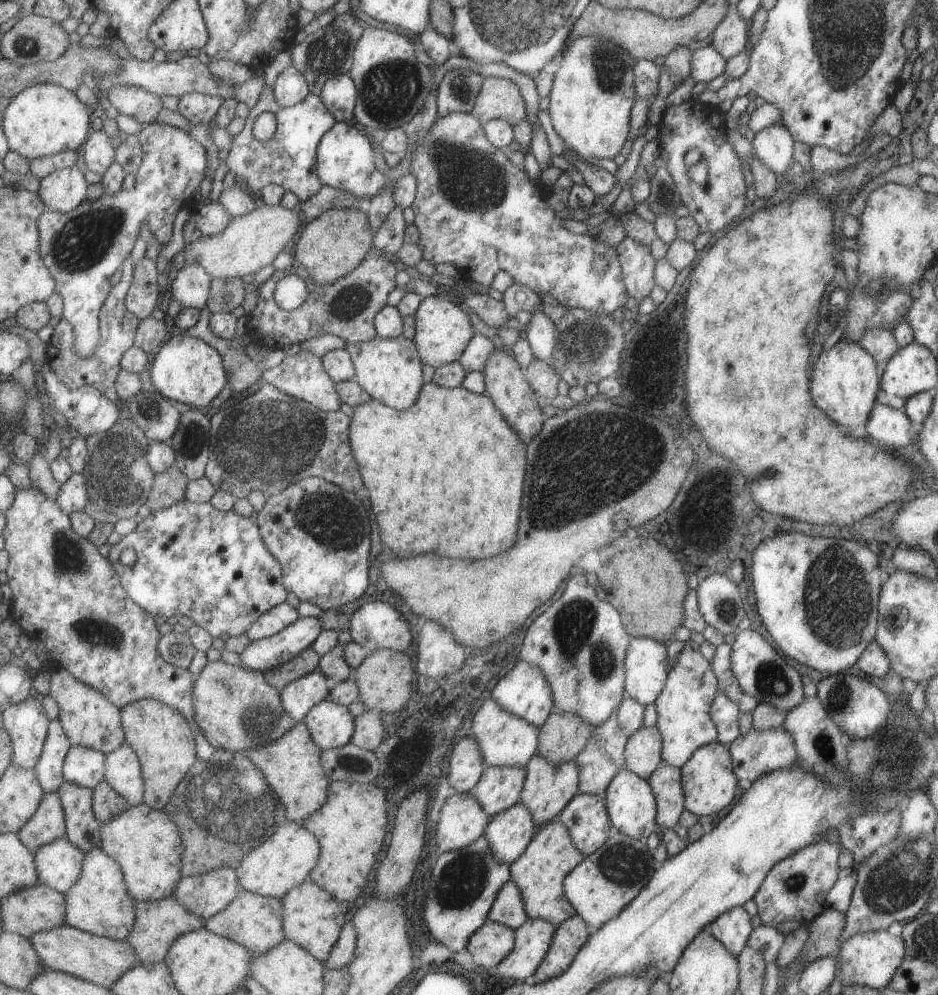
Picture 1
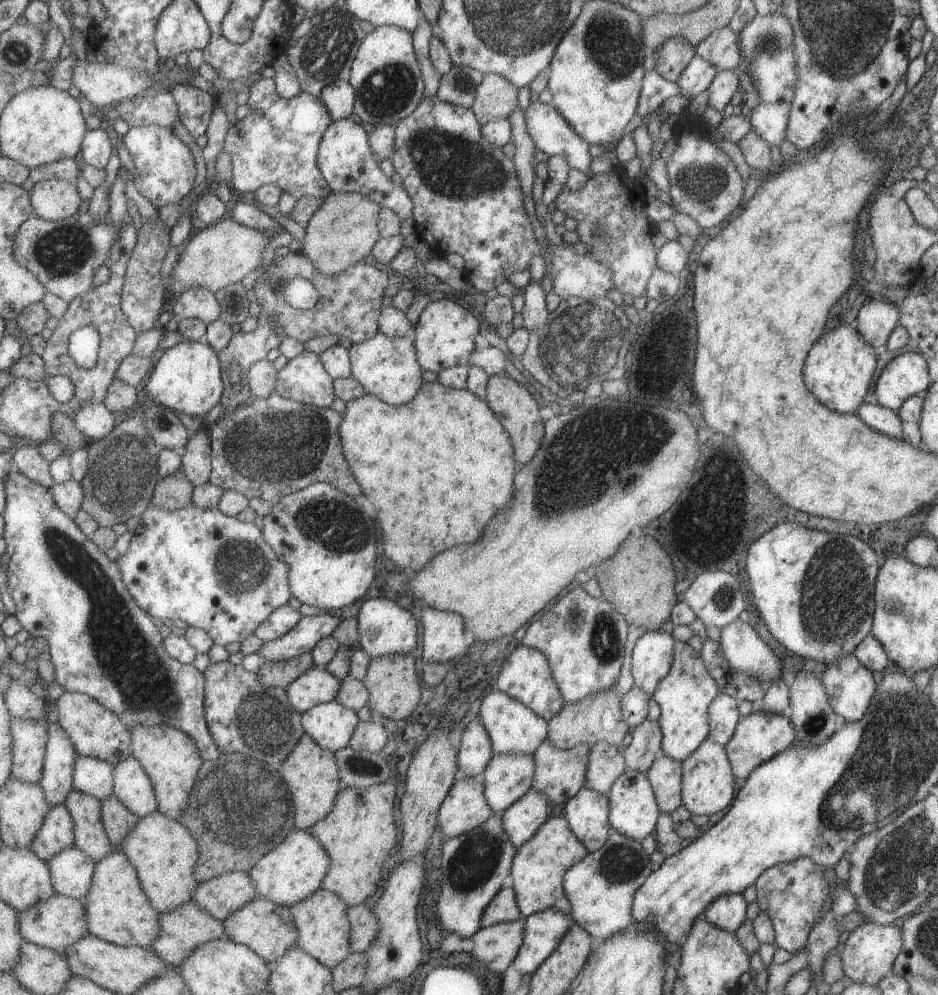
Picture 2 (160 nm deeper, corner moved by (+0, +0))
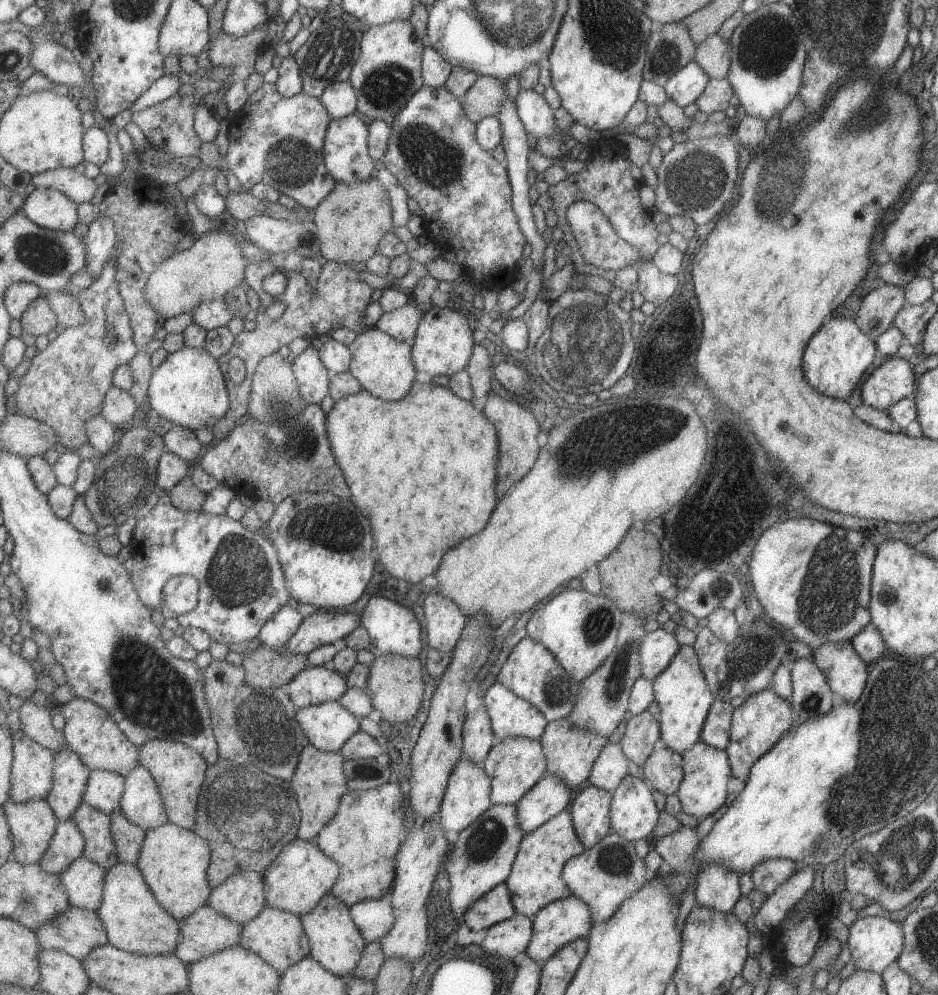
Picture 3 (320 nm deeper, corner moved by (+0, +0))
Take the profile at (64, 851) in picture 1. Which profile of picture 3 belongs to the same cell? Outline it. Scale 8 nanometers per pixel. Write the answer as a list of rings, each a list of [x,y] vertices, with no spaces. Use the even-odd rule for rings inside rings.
[[[83,855],[60,877],[68,890],[71,904],[98,911],[104,903],[106,874],[98,862]]]

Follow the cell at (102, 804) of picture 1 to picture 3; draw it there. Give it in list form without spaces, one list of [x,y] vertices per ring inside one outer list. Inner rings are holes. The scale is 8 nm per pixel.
[[[117,811],[112,816],[112,829],[120,854],[120,862],[138,864],[148,832]]]

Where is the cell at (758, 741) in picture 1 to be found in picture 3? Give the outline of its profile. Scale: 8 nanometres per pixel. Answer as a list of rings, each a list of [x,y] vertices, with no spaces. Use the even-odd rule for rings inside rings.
[[[771,687],[746,697],[740,706],[733,709],[728,745],[724,750],[732,776],[745,783],[751,765],[763,756],[793,723],[795,720],[789,701],[782,699]]]

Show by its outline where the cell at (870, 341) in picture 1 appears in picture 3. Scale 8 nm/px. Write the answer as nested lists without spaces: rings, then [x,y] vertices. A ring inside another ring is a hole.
[[[881,283],[862,299],[854,321],[867,336],[875,340],[892,325],[895,313],[905,301],[900,286]]]

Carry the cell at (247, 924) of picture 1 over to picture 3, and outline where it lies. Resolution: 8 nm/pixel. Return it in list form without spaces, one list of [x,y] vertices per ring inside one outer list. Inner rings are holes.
[[[267,904],[265,910],[249,924],[244,925],[241,946],[256,952],[272,964],[281,974],[285,974],[288,968],[300,962],[312,954],[312,946],[308,932],[305,930],[304,922],[300,916],[273,908]]]

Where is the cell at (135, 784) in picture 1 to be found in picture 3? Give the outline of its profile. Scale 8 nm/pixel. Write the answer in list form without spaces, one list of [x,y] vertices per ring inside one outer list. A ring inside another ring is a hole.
[[[139,766],[129,776],[126,776],[126,792],[122,800],[122,811],[130,821],[146,831],[169,823],[160,785],[149,769]]]

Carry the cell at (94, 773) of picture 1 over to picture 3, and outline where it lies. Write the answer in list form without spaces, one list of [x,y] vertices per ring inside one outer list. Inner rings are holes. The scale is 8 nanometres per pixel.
[[[92,770],[84,802],[100,811],[114,815],[122,810],[126,792],[126,777],[111,771]]]

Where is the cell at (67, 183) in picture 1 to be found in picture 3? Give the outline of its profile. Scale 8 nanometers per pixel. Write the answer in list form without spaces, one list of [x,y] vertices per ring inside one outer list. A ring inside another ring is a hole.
[[[35,188],[23,210],[35,224],[51,231],[71,233],[80,222],[78,204],[55,189]]]

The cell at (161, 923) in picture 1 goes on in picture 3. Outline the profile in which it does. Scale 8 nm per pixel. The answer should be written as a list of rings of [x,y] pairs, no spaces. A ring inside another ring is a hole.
[[[207,904],[189,918],[179,921],[184,942],[175,954],[192,965],[242,941],[244,925]]]

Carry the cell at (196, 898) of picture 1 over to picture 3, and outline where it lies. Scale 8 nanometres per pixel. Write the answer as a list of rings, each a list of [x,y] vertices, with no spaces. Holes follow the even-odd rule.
[[[243,871],[231,875],[222,885],[215,887],[208,904],[225,916],[240,922],[242,925],[255,920],[267,906],[265,878],[257,871]]]

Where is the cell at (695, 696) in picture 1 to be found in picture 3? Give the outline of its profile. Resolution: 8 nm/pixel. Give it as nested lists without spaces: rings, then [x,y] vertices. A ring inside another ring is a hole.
[[[681,645],[679,647],[677,654],[669,661],[669,664],[652,680],[652,687],[654,700],[659,708],[660,738],[667,748],[681,755],[684,750],[687,750],[696,740],[699,740],[702,724],[711,703],[715,700],[709,692],[692,645]]]

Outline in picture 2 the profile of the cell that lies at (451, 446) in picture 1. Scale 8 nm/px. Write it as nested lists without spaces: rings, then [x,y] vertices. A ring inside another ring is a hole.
[[[438,380],[425,382],[421,391],[417,394],[417,398],[413,398],[413,402],[409,402],[405,406],[389,405],[367,393],[367,396],[363,396],[359,400],[347,403],[344,416],[345,420],[341,424],[341,437],[344,441],[345,457],[349,460],[349,464],[353,468],[353,474],[357,476],[357,482],[361,484],[365,496],[369,496],[371,502],[377,506],[383,536],[385,536],[385,552],[399,568],[413,568],[413,570],[421,572],[421,568],[425,568],[439,552],[443,552],[451,546],[457,546],[457,544],[473,542],[481,534],[487,520],[501,506],[509,504],[513,482],[515,482],[513,472],[517,472],[517,462],[511,458],[511,454],[513,454],[512,440],[505,432],[504,426],[496,418],[496,414],[489,408],[487,401],[475,396],[471,390],[449,388]]]

